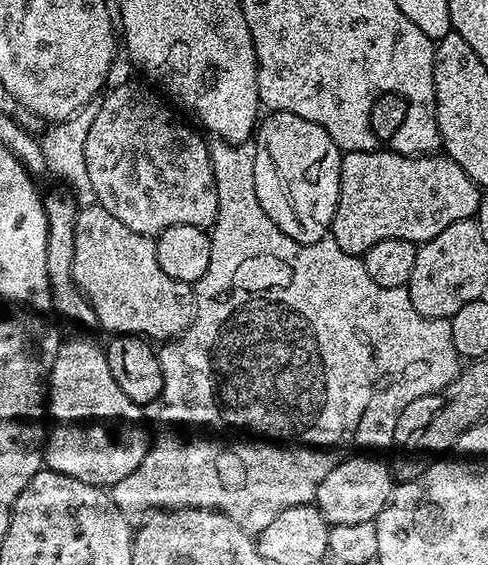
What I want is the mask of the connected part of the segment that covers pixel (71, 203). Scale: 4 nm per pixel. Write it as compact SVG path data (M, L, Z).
M53 192L44 197L47 214L47 278L53 291L53 310L62 321L70 320L81 328L98 327L97 315L91 302L83 295L73 277L73 259L75 258L75 224L79 204L72 195L65 192Z

